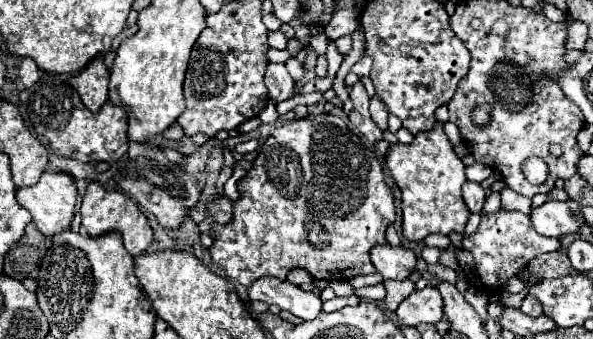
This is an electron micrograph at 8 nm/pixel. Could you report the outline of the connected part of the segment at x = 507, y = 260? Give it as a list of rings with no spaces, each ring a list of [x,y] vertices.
[[[499,209],[499,211],[491,213],[491,215],[483,215],[475,233],[463,235],[463,247],[473,253],[475,263],[477,263],[477,275],[479,275],[481,283],[495,289],[497,285],[505,283],[503,275],[507,275],[503,271],[499,275],[499,269],[523,269],[529,263],[529,259],[533,259],[533,257],[537,257],[541,253],[557,251],[559,241],[553,239],[553,237],[539,235],[533,229],[527,215],[523,215],[519,211]]]

